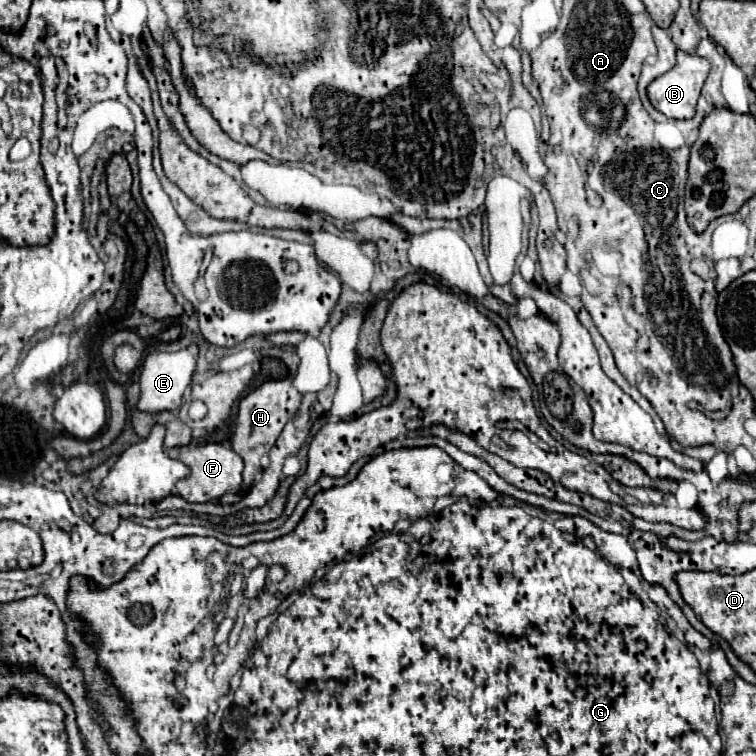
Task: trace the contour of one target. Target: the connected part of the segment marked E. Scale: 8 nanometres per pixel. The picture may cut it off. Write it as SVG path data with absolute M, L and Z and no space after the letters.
M190 344L178 352L150 352L144 356L140 368L140 400L138 408L142 412L162 412L162 410L178 410L184 398L184 392L192 380L198 358L198 346Z

